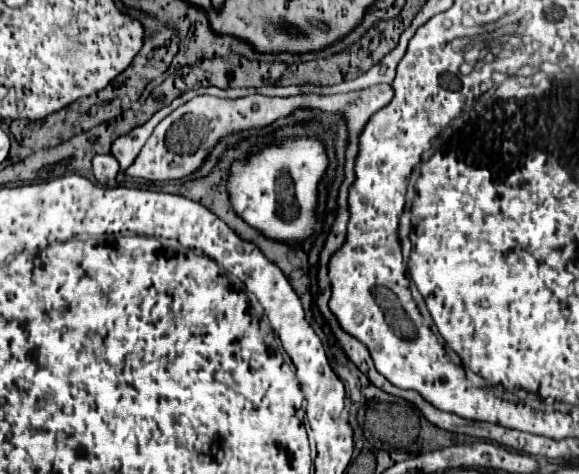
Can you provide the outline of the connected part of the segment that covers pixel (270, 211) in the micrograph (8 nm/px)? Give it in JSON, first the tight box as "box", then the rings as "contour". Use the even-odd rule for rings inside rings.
{"box":[227,140,327,246],"contour":[[[279,140],[255,156],[251,156],[247,162],[235,162],[231,168],[231,176],[227,180],[227,192],[231,196],[231,204],[235,212],[253,228],[257,228],[263,236],[271,240],[285,240],[287,244],[295,246],[297,242],[303,242],[315,232],[315,208],[317,208],[317,182],[325,174],[327,168],[327,156],[323,150],[323,144],[319,140]],[[287,174],[293,182],[295,192],[295,206],[297,214],[293,218],[287,218],[279,212],[281,194],[277,190],[277,180]]]}

